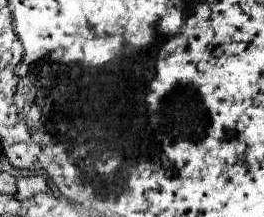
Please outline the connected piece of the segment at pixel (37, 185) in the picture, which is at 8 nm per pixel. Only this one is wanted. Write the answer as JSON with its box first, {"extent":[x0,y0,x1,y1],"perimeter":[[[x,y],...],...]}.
{"extent":[17,176,53,200],"perimeter":[[[43,176],[19,178],[17,180],[17,188],[19,188],[19,192],[17,192],[19,200],[27,200],[27,198],[31,198],[35,194],[41,194],[41,192],[45,192],[45,194],[53,192],[51,186],[49,186],[49,182],[47,182],[47,178],[43,178]]]}

